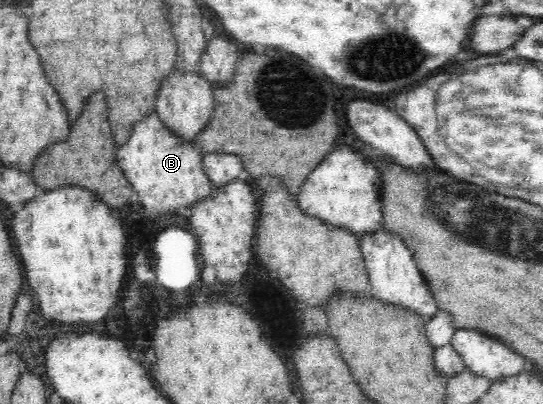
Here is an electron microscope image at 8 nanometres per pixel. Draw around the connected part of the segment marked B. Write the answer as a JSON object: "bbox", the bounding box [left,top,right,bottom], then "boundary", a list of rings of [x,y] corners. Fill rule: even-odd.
{"bbox":[116,111,213,223],"boundary":[[[157,111],[151,112],[133,127],[127,141],[116,149],[119,171],[137,193],[138,203],[147,219],[158,223],[175,217],[188,217],[195,203],[211,195],[213,188],[201,166],[201,148],[183,142],[167,126],[163,126]]]}

